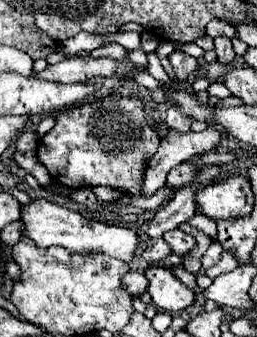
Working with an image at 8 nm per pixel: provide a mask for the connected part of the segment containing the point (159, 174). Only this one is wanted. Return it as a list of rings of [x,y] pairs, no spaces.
[[[207,125],[205,131],[199,133],[179,133],[169,131],[165,139],[161,139],[161,145],[157,153],[151,159],[151,165],[145,171],[145,195],[153,195],[159,187],[165,185],[167,173],[187,161],[193,155],[207,153],[215,149],[221,141],[221,127],[219,125]]]

